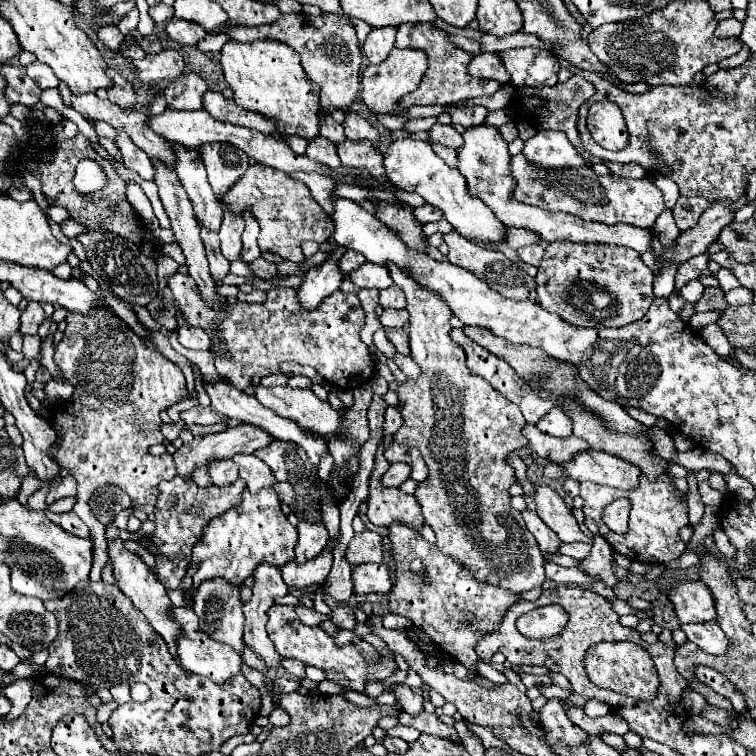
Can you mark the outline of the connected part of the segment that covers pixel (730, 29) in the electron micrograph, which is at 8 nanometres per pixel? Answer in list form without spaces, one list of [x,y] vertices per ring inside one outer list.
[[[734,17],[730,19],[724,19],[724,21],[718,21],[718,27],[714,31],[716,37],[738,37],[742,31],[742,23]]]

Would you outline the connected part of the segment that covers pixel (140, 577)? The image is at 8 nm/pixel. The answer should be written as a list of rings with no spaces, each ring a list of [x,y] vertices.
[[[116,539],[116,541],[110,543],[110,557],[112,557],[112,569],[114,569],[116,585],[132,599],[134,607],[140,609],[140,611],[146,615],[146,619],[150,621],[150,625],[154,627],[154,631],[162,635],[162,639],[164,639],[166,645],[170,647],[170,653],[172,653],[174,659],[178,661],[176,643],[178,643],[178,637],[182,635],[182,625],[180,625],[180,623],[174,619],[174,615],[172,615],[174,605],[172,605],[170,597],[166,595],[166,587],[158,581],[158,577],[146,567],[146,563],[144,563],[138,555],[134,555],[134,553],[130,553],[130,551],[126,551],[126,549],[122,547],[122,539]]]

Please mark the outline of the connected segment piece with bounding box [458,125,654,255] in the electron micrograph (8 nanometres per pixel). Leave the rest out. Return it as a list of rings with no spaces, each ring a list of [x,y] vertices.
[[[478,125],[468,129],[462,137],[464,137],[464,145],[458,149],[458,171],[468,181],[468,193],[470,197],[478,197],[480,201],[484,201],[506,227],[522,227],[522,229],[534,231],[546,243],[574,241],[580,245],[594,243],[594,245],[630,247],[640,255],[652,249],[654,233],[650,229],[638,229],[634,225],[602,225],[594,221],[582,221],[580,217],[574,217],[574,215],[552,213],[552,211],[544,211],[540,207],[532,207],[516,201],[514,199],[516,181],[510,171],[512,157],[508,153],[508,143],[500,137],[498,129],[490,125]]]

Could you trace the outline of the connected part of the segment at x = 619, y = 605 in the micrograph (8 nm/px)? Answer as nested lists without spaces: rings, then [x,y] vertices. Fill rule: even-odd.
[[[612,599],[612,601],[610,601],[610,605],[614,607],[614,611],[616,611],[618,615],[630,615],[630,613],[632,613],[632,615],[638,615],[640,619],[644,619],[644,617],[646,617],[642,611],[632,609],[632,607],[630,607],[626,601],[622,601],[622,599]]]

